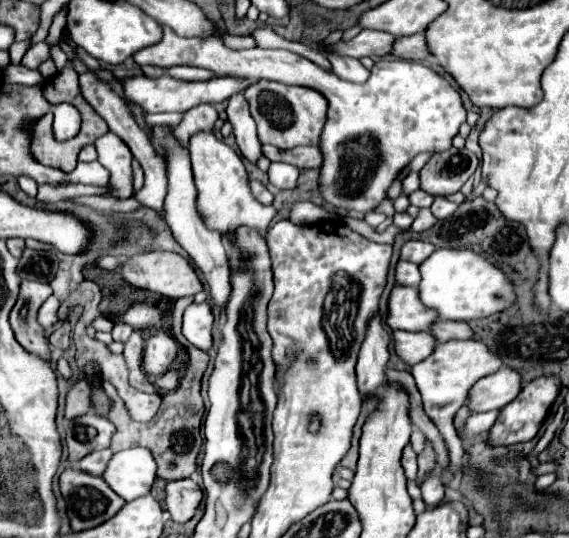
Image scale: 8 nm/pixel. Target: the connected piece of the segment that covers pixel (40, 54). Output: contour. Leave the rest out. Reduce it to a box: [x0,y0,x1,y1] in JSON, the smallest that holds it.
[22,43,50,69]

